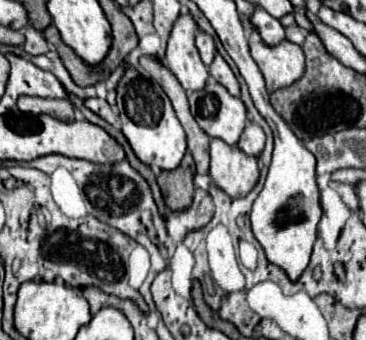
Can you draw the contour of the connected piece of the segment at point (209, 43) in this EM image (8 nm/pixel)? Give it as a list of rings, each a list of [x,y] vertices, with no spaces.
[[[198,30],[198,32],[196,32],[196,48],[198,48],[200,56],[202,56],[202,62],[208,66],[208,64],[212,62],[214,54],[216,54],[216,48],[214,48],[214,40],[212,40],[212,36],[206,34],[204,30]]]

